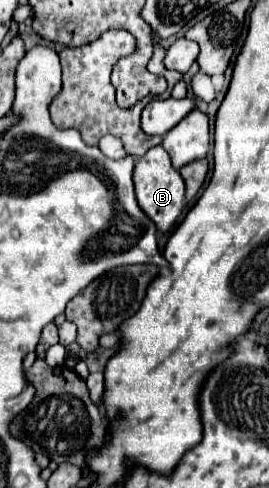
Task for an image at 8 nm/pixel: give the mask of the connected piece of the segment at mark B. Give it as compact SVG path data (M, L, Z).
M161 145L151 147L137 163L133 171L133 183L135 183L135 195L139 207L145 211L145 215L157 225L159 231L169 231L177 219L183 213L185 207L185 183L181 179L181 173L173 169L169 155Z

